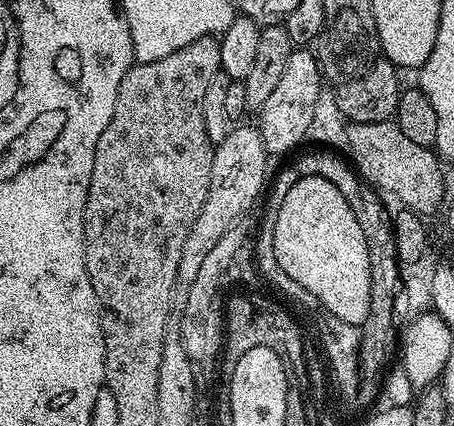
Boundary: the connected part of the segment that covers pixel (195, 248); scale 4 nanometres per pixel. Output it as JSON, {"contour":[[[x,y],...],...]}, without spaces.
{"contour":[[[254,125],[243,126],[237,130],[230,129],[225,140],[216,143],[213,163],[210,164],[209,190],[206,192],[201,212],[193,222],[189,236],[185,238],[185,248],[181,248],[181,264],[177,266],[175,281],[176,295],[186,295],[193,279],[197,277],[202,262],[209,257],[209,252],[213,252],[217,240],[232,229],[238,223],[236,221],[252,206],[257,196],[262,195],[267,182],[267,161],[269,155],[264,147],[263,137]]]}

